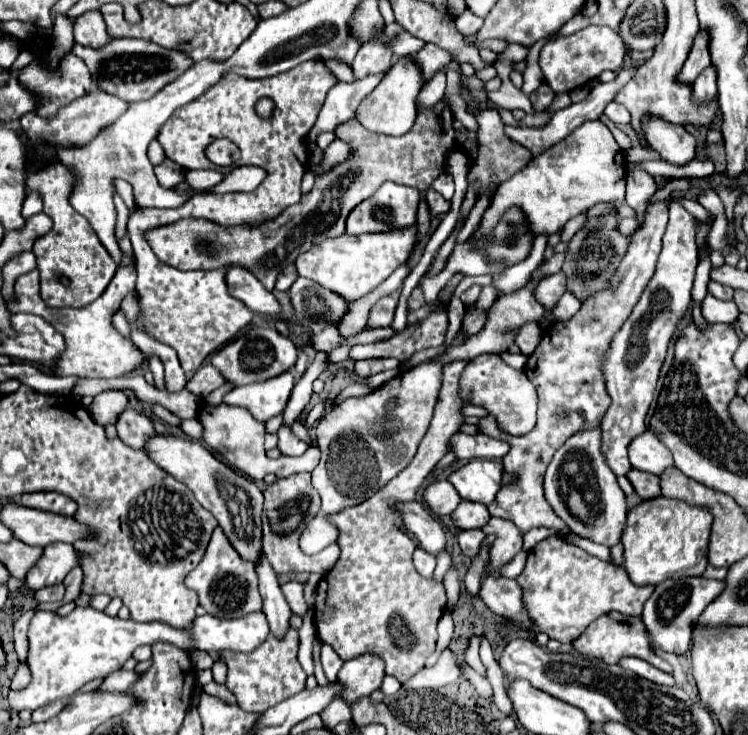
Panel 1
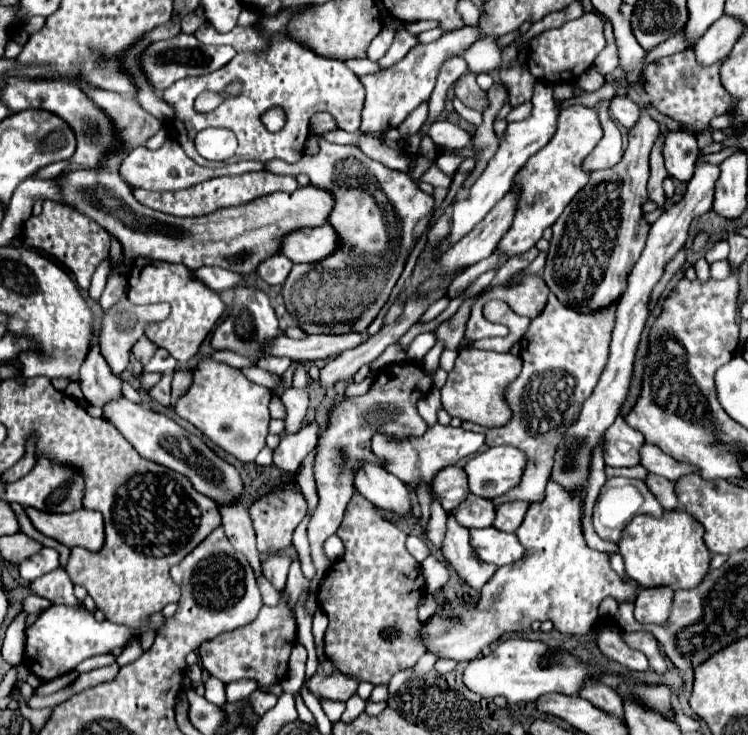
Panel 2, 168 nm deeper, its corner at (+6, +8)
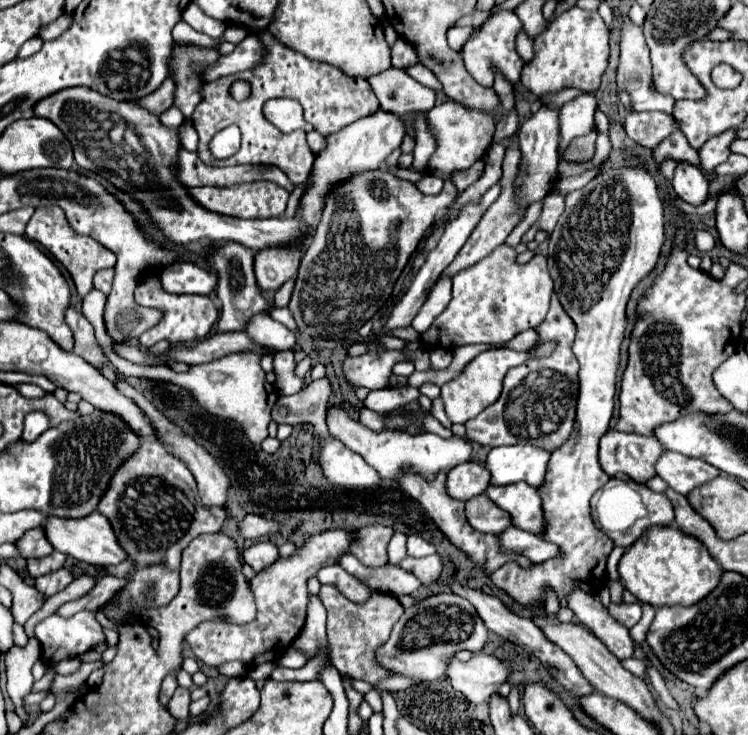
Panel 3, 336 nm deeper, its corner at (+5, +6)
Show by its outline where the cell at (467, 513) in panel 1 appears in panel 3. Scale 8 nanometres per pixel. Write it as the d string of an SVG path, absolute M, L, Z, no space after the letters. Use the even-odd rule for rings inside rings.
M479 494L467 502L465 514L467 514L469 524L479 532L501 534L503 530L507 530L513 524L511 516L505 510L501 510L495 502L487 500L487 496L483 496L483 494Z

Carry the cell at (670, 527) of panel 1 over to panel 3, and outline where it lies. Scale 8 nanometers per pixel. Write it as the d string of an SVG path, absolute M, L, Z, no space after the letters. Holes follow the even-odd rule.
M651 528L651 532L643 534L643 540L637 540L631 548L625 550L621 562L619 562L619 576L623 586L643 604L651 604L653 608L661 606L693 606L699 600L703 600L709 592L715 590L715 586L721 580L723 570L715 560L711 560L711 554L699 540L693 536L683 534L679 528Z

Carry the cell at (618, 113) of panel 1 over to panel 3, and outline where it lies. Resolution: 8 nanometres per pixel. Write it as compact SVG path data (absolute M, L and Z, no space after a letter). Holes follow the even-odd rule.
M631 112L625 120L627 136L651 150L675 130L679 130L679 122L665 112Z

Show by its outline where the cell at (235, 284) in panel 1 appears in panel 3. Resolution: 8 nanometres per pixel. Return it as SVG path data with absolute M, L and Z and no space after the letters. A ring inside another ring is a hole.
M175 262L163 266L159 282L165 292L171 294L211 294L215 290L217 276L197 264Z

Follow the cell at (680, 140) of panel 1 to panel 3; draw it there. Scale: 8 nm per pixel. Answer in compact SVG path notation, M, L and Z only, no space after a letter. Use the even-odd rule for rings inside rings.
M679 162L671 184L677 198L681 198L691 206L701 206L709 198L709 184L705 176L687 162Z

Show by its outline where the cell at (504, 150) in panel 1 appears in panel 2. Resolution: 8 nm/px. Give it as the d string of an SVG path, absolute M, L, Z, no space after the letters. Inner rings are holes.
M470 70L466 74L462 74L456 82L456 96L462 100L464 106L484 112L488 108L488 96L484 90L478 88L476 84L476 74L472 74Z

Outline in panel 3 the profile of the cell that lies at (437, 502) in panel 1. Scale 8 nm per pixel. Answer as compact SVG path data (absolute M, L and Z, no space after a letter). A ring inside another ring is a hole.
M463 462L447 474L447 490L449 490L449 496L457 500L469 500L473 496L483 494L491 484L489 480L491 480L491 474L483 464Z

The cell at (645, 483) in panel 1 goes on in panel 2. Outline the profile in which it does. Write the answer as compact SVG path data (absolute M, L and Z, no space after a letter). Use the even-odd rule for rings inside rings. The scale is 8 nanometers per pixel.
M648 472L644 482L646 482L648 490L658 498L658 502L662 504L664 510L678 508L678 500L676 500L676 494L674 494L674 484L670 480L666 480L666 478L658 476L658 474Z

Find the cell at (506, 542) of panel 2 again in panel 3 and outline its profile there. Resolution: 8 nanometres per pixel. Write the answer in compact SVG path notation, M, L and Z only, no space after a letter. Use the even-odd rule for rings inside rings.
M511 526L511 528L507 528L507 532L499 534L499 538L501 538L503 550L519 552L519 554L527 556L535 564L545 562L549 558L557 558L561 554L561 550L559 550L557 544L547 542L541 536L531 534L531 532L525 532L521 528L513 528Z

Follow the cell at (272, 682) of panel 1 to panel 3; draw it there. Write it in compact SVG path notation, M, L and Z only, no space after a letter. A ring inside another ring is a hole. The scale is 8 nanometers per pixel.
M335 528L335 530L325 530L321 534L311 534L305 540L305 544L299 546L289 558L277 558L275 564L259 570L249 580L249 588L257 604L257 616L253 622L231 624L221 618L205 620L187 634L185 642L201 662L213 668L229 660L241 660L247 666L257 666L261 662L275 660L281 652L285 652L291 646L291 642L305 624L307 604L309 604L307 580L315 576L319 568L337 564L339 558L349 552L351 540L353 542L357 540L355 530Z

